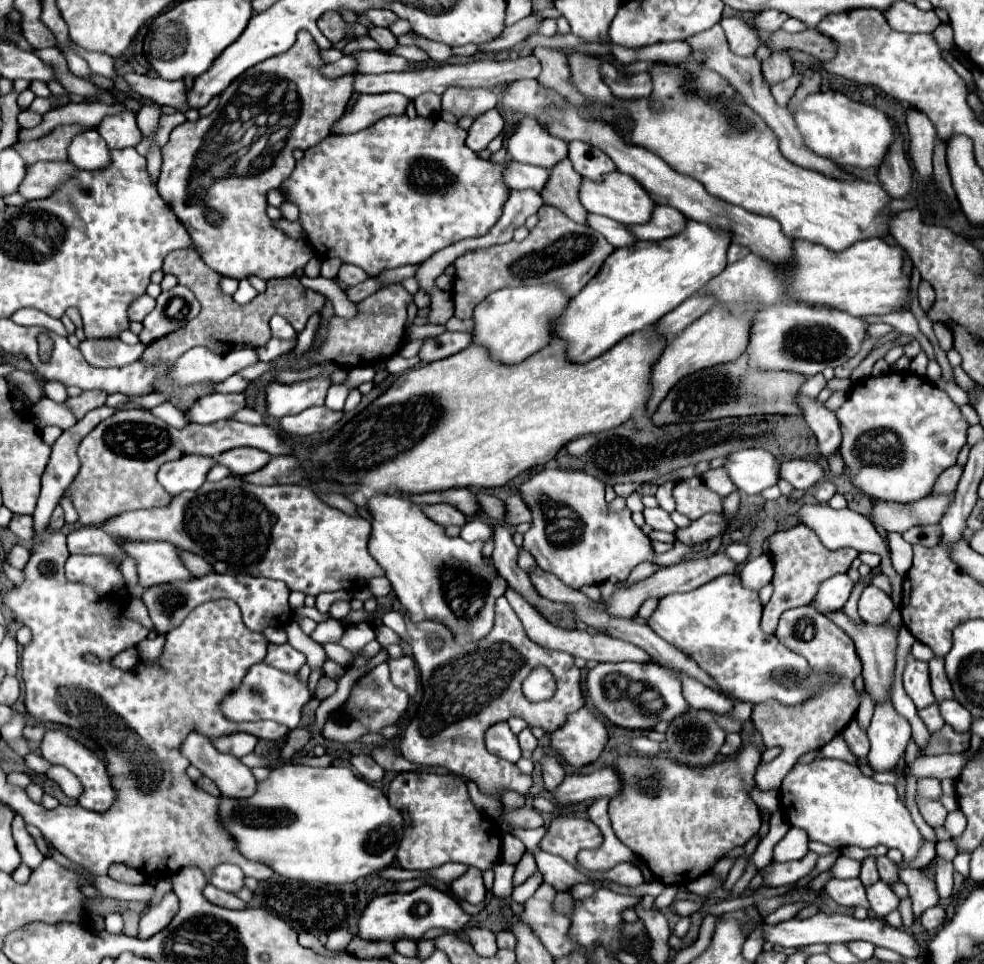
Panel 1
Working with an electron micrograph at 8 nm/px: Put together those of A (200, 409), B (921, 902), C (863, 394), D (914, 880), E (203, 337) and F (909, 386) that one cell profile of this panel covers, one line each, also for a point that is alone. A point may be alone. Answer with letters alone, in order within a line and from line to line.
A
B D
C F
E

